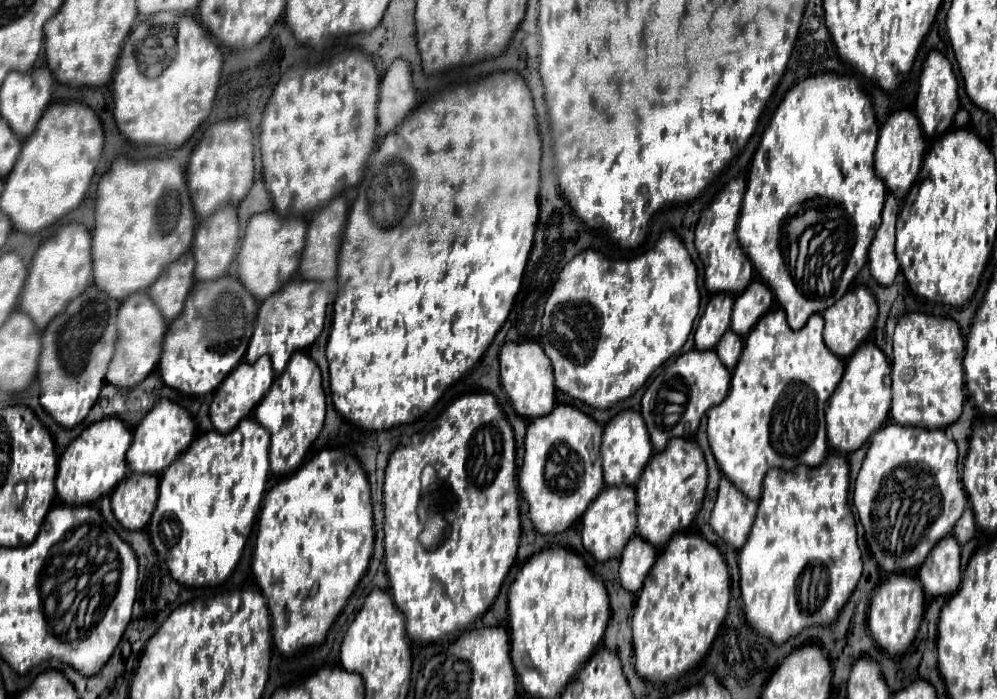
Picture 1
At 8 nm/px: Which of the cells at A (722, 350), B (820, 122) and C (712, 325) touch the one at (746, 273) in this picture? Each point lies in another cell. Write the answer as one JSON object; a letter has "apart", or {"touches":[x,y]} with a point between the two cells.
{"A":"apart","B":{"touches":[738,239]},"C":{"touches":[723,292]}}

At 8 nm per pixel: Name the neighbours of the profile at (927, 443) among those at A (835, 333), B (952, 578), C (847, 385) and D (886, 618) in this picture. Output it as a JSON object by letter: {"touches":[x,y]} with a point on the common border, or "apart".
{"A":"apart","B":{"touches":[931,551]},"C":{"touches":[878,429]},"D":{"touches":[900,573]}}

